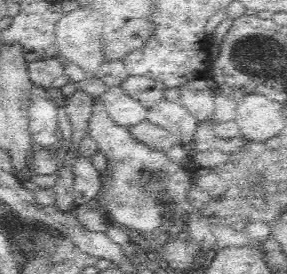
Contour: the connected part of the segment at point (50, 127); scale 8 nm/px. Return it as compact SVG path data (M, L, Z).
M33 85L28 116L29 130L37 148L51 149L55 143L62 143L62 131L57 122L57 106L47 88Z

